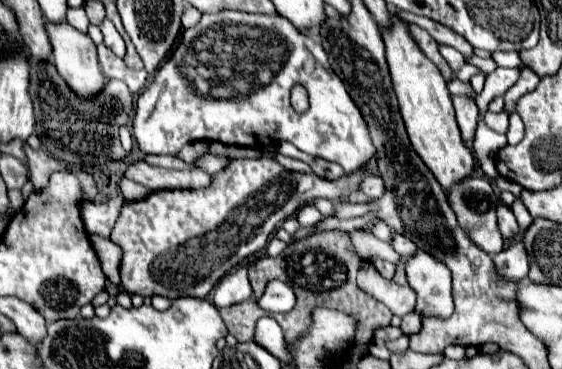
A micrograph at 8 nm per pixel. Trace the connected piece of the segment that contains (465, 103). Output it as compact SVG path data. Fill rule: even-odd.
M452 96L454 100L454 108L456 108L456 122L460 126L462 132L462 140L470 146L474 132L476 132L476 124L478 124L478 108L472 96Z

